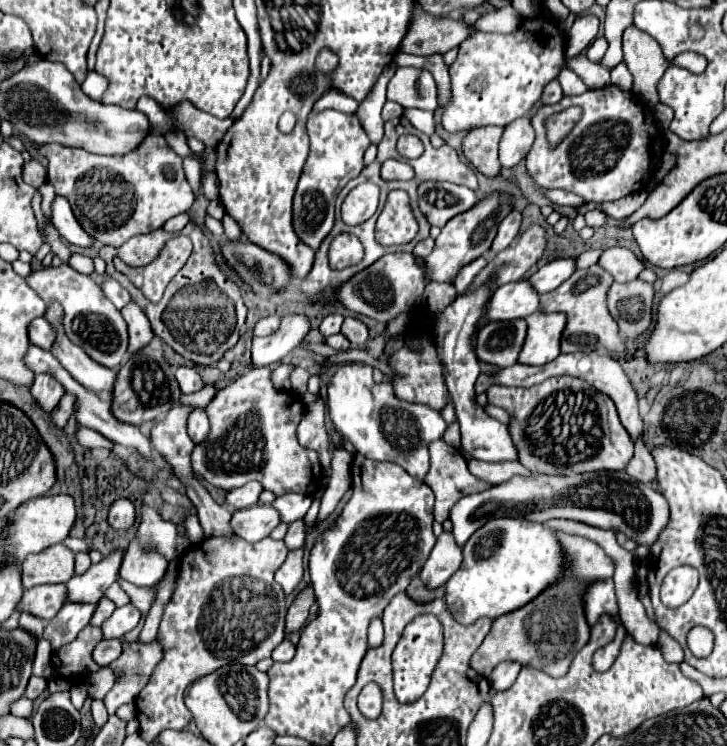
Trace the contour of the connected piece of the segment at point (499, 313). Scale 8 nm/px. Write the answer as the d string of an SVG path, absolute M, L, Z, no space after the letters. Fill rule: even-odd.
M527 280L503 284L489 302L489 320L515 320L527 318L539 308L539 294Z

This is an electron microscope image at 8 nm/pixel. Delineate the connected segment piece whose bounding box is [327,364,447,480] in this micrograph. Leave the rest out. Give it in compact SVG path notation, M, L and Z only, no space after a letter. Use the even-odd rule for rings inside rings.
M343 364L327 384L327 404L329 404L329 416L335 424L335 430L353 444L353 448L371 460L387 460L403 466L413 478L423 480L429 470L429 442L441 440L447 424L441 418L439 412L431 410L425 404L413 404L407 400L401 400L393 394L393 388L389 382L375 384L373 382L373 366L369 364Z

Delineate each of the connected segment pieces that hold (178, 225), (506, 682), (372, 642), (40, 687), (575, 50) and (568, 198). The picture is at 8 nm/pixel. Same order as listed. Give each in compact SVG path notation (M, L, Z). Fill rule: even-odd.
M181 214L181 216L173 216L169 222L165 222L163 228L165 228L167 232L179 232L187 222L189 222L189 216L187 216L187 214Z
M511 660L509 662L501 662L493 670L493 674L489 676L489 682L491 682L491 686L495 690L505 690L505 688L509 688L515 682L519 670L521 670L521 664L519 662L511 662Z
M375 620L369 624L369 646L379 646L381 640L383 640L383 624Z
M31 676L29 678L29 684L27 684L27 690L25 690L25 698L29 700L35 700L43 694L43 690L47 688L47 680L45 678L37 678L37 676Z
M597 16L577 18L573 28L569 30L569 36L567 36L565 56L573 58L573 56L581 54L591 44L591 40L597 36L597 30L599 30L599 18Z
M543 188L543 194L553 202L553 204L559 204L559 206L581 206L585 204L585 200L573 192L565 192L565 190L545 190Z

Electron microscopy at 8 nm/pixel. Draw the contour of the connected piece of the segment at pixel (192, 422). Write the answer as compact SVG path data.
M193 408L193 412L189 414L187 428L189 428L189 436L193 438L195 444L205 440L205 436L209 434L209 418L205 414L205 408Z

